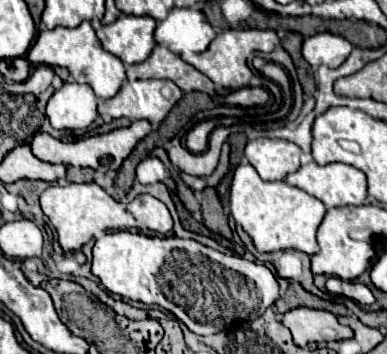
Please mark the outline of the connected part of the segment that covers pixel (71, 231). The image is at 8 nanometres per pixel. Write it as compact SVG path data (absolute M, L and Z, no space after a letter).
M53 183L41 193L41 209L53 223L59 245L65 253L79 251L89 239L93 239L99 231L109 231L109 229L123 229L123 231L139 231L139 233L159 233L165 235L173 227L173 219L169 215L169 209L165 203L151 195L137 195L131 203L121 203L115 201L105 189L101 189L97 183L69 183L69 185L59 185Z

